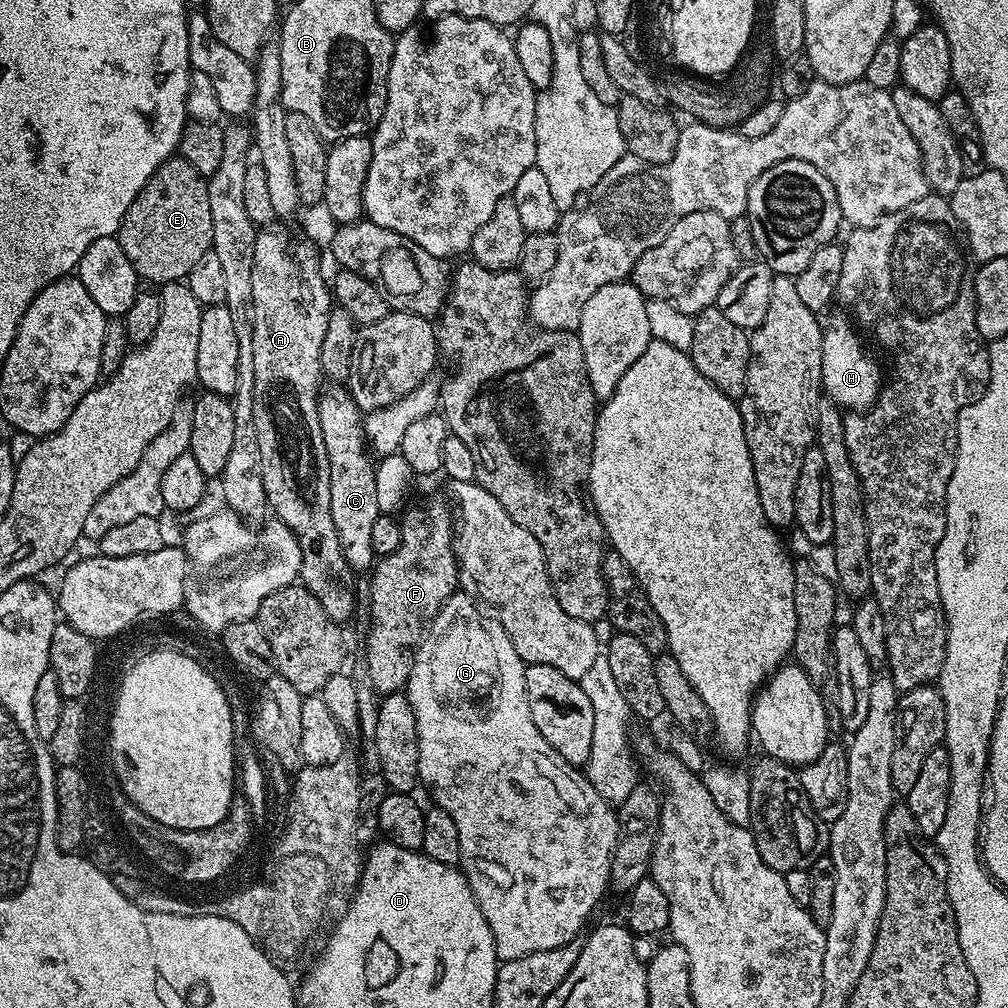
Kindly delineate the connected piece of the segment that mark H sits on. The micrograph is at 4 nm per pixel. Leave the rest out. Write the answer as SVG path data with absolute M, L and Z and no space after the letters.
M847 319L824 328L822 342L822 392L829 400L844 410L867 410L871 408L882 387L882 372L868 357L862 341L856 337L857 329Z

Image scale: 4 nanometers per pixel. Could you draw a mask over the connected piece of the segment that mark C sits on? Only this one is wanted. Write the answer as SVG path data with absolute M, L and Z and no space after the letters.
M344 386L319 394L318 416L321 419L322 439L330 468L330 513L334 529L341 543L342 554L356 574L367 573L377 559L370 538L374 534L374 518L381 516L375 486L376 464L369 455L370 449L364 438L364 422L352 394Z

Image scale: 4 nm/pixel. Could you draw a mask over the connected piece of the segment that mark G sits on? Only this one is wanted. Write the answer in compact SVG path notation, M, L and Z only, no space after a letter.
M457 590L436 611L436 617L429 623L423 640L416 646L414 666L410 670L406 695L414 710L418 726L419 783L428 787L428 792L432 795L431 803L446 810L446 814L454 818L454 826L458 826L458 843L462 846L458 867L468 879L474 898L490 926L490 934L494 934L497 957L505 961L526 958L526 954L538 954L542 950L566 946L585 931L584 923L587 922L588 915L595 910L596 903L604 896L604 891L609 891L612 851L622 831L622 824L618 819L617 809L606 803L602 794L594 790L594 786L590 786L587 775L577 765L566 762L566 758L559 756L554 746L550 746L550 742L546 742L546 738L538 734L538 726L534 726L534 718L530 718L524 659L520 657L518 650L514 650L514 642L506 634L499 619L484 620L479 606L472 599L469 593Z

